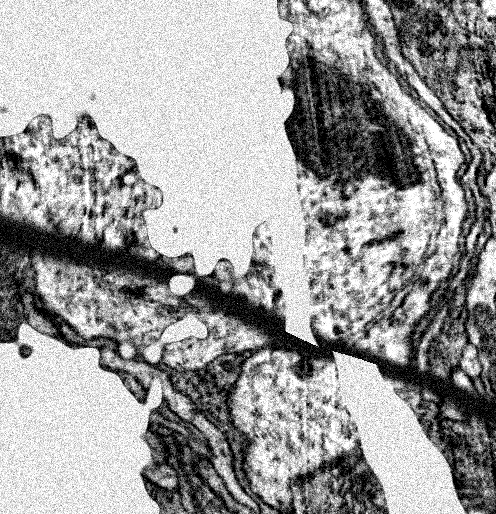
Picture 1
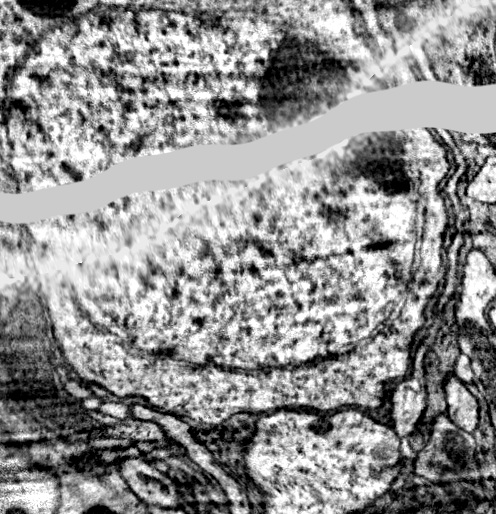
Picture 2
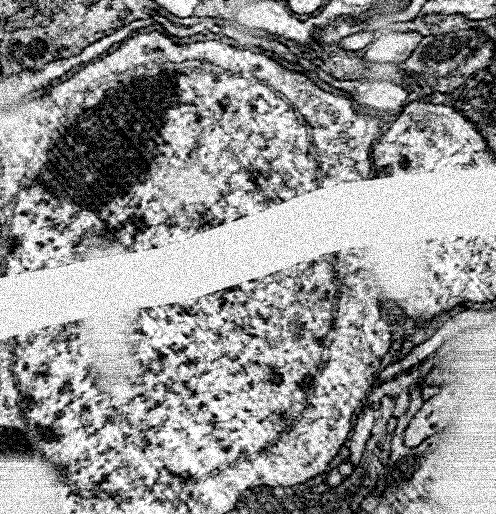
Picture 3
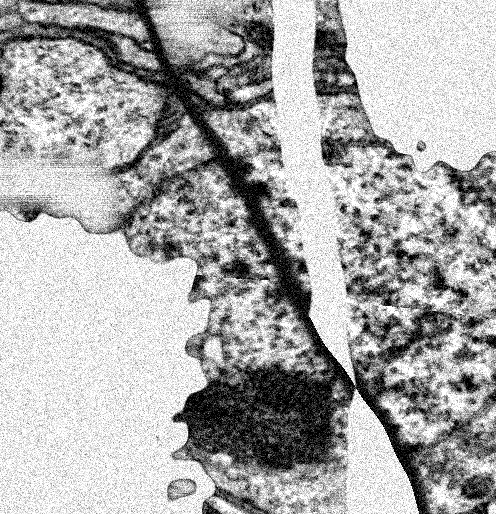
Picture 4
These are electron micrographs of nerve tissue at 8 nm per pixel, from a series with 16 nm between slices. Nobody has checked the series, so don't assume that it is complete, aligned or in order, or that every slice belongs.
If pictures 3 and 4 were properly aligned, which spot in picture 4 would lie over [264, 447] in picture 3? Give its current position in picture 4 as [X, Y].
[371, 145]

